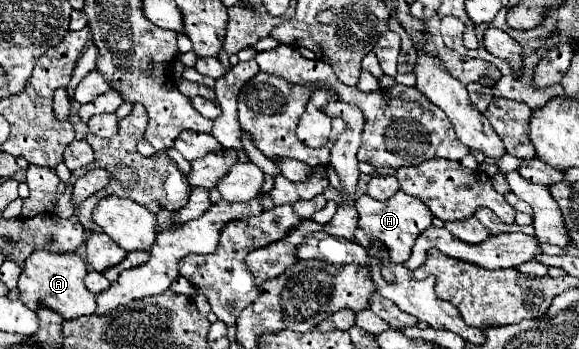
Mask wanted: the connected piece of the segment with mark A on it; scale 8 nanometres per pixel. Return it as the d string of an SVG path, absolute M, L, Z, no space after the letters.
M35 251L27 261L25 269L19 277L17 289L19 289L19 301L27 305L31 311L37 311L41 305L57 311L65 321L77 319L81 315L93 315L95 295L87 291L85 287L85 263L77 253L47 253L47 251Z

